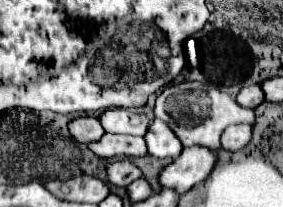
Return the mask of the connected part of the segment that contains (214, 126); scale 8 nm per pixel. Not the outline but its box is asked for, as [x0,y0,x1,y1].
[155,81,255,149]

